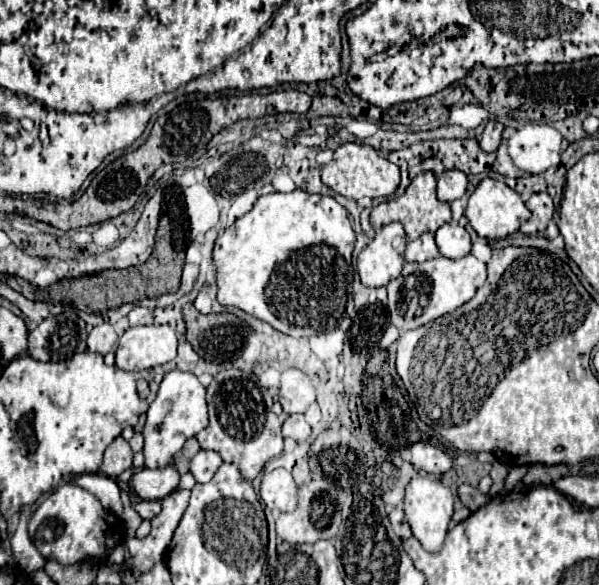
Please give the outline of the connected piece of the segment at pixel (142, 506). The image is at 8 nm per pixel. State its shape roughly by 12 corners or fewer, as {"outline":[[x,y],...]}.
{"outline":[[140,501],[133,505],[143,519],[161,512],[160,501]]}

